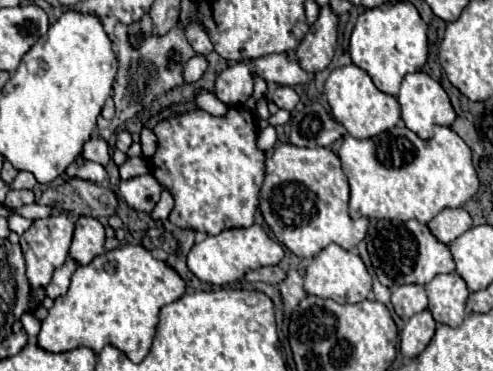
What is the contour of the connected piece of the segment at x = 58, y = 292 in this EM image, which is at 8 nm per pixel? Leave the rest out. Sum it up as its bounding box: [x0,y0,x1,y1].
[46,260,78,298]

